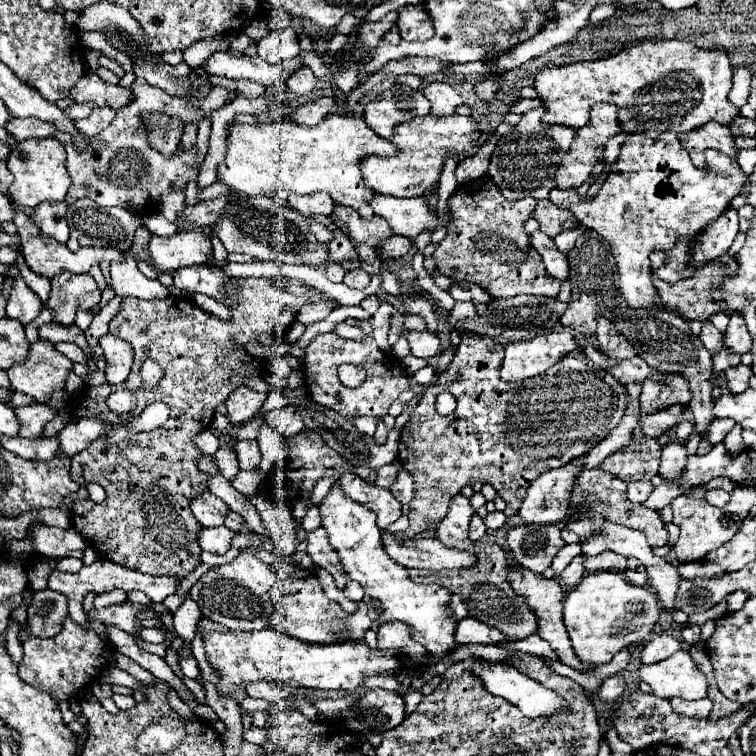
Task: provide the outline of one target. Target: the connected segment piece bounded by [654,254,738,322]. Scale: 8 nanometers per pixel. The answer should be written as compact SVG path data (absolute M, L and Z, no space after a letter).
M724 254L720 256L718 260L712 260L710 264L702 266L696 270L696 276L694 278L686 278L686 280L680 280L676 284L668 284L660 278L654 276L654 288L658 292L658 306L662 308L668 308L668 310L678 310L678 314L684 318L684 320L700 320L704 322L710 314L714 312L722 312L722 306L724 304L716 304L712 300L712 290L724 282L726 276L730 276L732 272L738 270L738 262L734 256L730 254Z

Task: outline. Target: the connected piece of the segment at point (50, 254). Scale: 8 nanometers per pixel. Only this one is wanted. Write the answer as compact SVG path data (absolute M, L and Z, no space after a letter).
M24 212L16 214L14 224L18 228L18 236L22 238L22 254L24 254L26 264L30 266L32 272L36 272L36 274L40 274L44 278L54 278L62 270L70 270L72 274L86 274L86 272L90 272L92 266L100 266L100 262L114 264L114 262L124 260L124 254L120 250L116 250L116 248L90 248L90 246L84 246L78 252L70 252L66 248L66 244L60 244L58 240L48 238L46 234L42 234L40 228Z

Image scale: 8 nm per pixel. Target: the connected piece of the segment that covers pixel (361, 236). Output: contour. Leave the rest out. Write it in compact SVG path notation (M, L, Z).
M336 206L332 218L334 216L340 216L340 220L344 220L348 224L348 230L352 234L352 242L366 242L370 246L376 246L380 240L394 236L392 230L388 228L386 220L382 220L380 216L366 220L366 218L358 216L358 212L354 212L352 208L346 208L346 206Z

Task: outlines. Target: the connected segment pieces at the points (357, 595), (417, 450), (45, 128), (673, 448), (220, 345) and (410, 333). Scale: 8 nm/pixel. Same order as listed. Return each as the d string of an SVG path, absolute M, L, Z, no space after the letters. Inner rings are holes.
M348 580L346 588L344 588L344 594L354 600L354 602L362 602L364 600L364 592L362 592L362 586L360 584L354 584L352 580Z
M466 334L458 346L454 360L432 380L400 432L398 458L414 478L414 498L408 512L410 526L402 532L404 540L426 532L430 524L438 526L448 512L450 498L472 482L494 486L506 502L504 514L514 516L528 486L542 472L560 468L590 452L620 424L628 404L624 384L594 366L580 348L542 376L506 384L498 376L498 366L504 358L502 344ZM442 392L450 392L456 398L456 410L448 416L440 416L434 406L436 396Z
M8 118L4 124L6 132L16 140L28 140L28 138L48 138L54 134L54 126L42 122L42 120L34 120L34 118Z
M670 442L662 448L662 458L660 458L660 470L658 474L664 480L676 482L678 476L682 476L682 468L686 468L686 446L682 442Z
M230 278L226 280L226 306L232 312L230 320L222 320L200 306L196 306L188 298L176 298L176 296L166 296L162 300L138 300L138 298L126 298L122 302L122 308L118 316L108 324L112 334L118 334L126 342L134 346L134 366L130 378L122 386L86 386L82 394L72 396L68 408L70 408L70 420L80 420L80 418L100 418L102 422L112 422L114 428L112 432L106 432L102 440L94 440L90 448L80 452L76 456L76 464L70 466L70 478L76 484L88 484L96 482L106 490L106 500L102 504L96 504L92 500L78 500L72 506L72 526L90 540L90 546L98 550L106 560L118 562L126 568L138 570L142 574L154 574L154 576L178 576L184 578L188 576L198 564L200 564L200 546L198 546L198 532L202 526L198 520L194 520L194 514L190 512L190 496L194 492L204 492L208 490L208 480L210 474L200 472L196 462L198 456L202 456L202 450L194 444L194 438L212 424L214 412L218 404L224 404L228 394L238 388L248 376L260 374L262 366L264 372L268 370L268 362L252 356L247 351L247 345L258 344L258 338L266 332L278 332L278 336L284 334L286 324L292 324L296 320L298 310L314 302L312 298L304 296L292 296L282 282L276 278ZM152 358L158 362L164 370L164 376L160 378L158 386L152 390L142 388L142 378L140 378L140 368L142 362ZM116 390L136 390L136 406L128 416L138 416L146 406L152 402L164 402L170 408L170 418L156 430L148 434L130 434L124 428L118 428L116 424L122 420L122 416L114 414L108 406L106 400L112 392Z
M402 330L400 336L406 336L406 340L410 342L410 350L414 356L418 358L434 358L440 352L440 338L426 332L426 330Z

